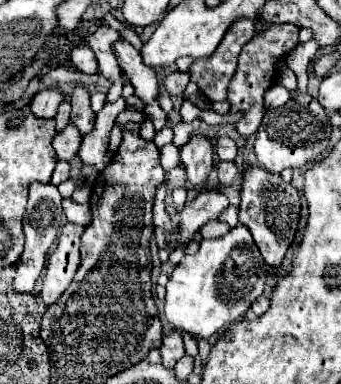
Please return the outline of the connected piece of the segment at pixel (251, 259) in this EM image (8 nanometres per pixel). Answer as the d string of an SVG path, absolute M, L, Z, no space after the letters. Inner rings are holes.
M245 225L229 229L219 239L203 239L199 251L185 255L173 269L167 283L165 317L181 333L197 339L209 339L241 321L253 301L263 293L267 265Z

